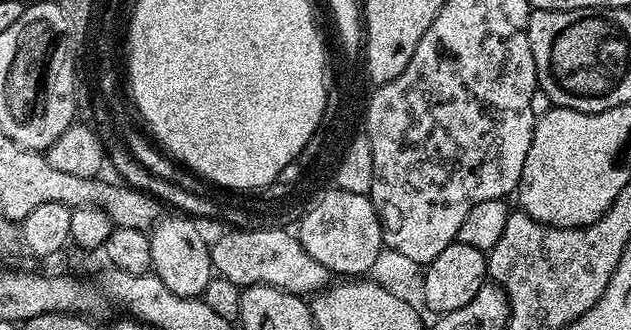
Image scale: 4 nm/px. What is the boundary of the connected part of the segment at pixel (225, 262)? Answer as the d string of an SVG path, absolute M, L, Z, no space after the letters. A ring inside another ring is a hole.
M260 228L258 230L234 229L231 235L222 235L209 244L210 266L221 278L232 281L243 289L263 283L269 287L278 287L293 295L313 296L331 286L332 275L320 261L316 261L302 248L297 234L278 228Z

